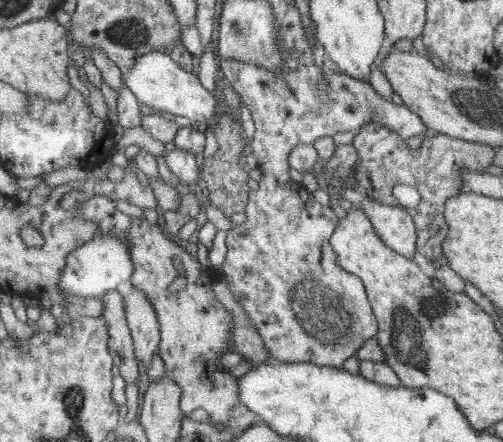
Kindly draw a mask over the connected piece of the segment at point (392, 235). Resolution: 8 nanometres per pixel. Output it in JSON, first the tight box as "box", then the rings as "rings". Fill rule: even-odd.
{"box":[340,189,417,257],"rings":[[[340,189],[341,198],[370,215],[382,241],[400,255],[413,257],[417,251],[415,223],[409,210],[401,205],[390,206],[370,199],[366,191]]]}

